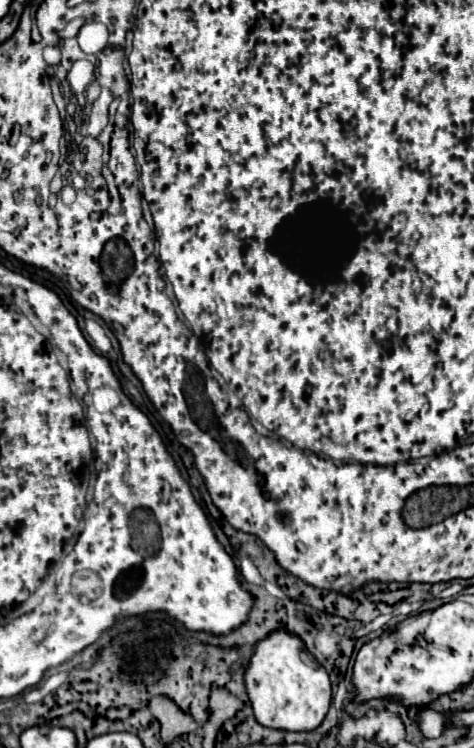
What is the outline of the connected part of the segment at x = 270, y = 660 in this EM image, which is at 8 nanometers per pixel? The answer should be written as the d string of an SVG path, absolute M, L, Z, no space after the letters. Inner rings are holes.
M274 629L260 639L252 651L244 673L244 685L256 721L282 731L316 729L330 709L332 691L326 669L314 659L302 639L286 629Z

